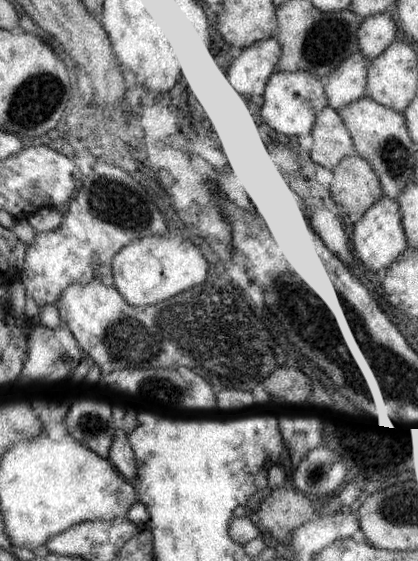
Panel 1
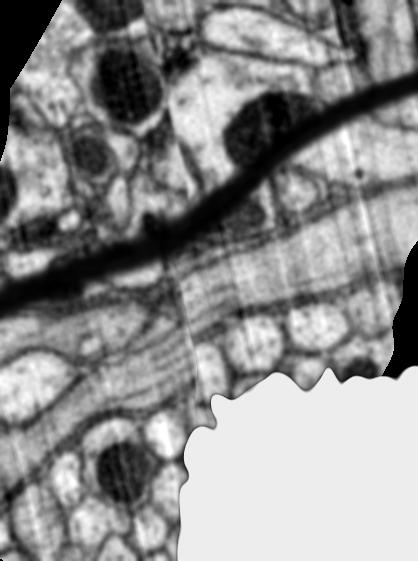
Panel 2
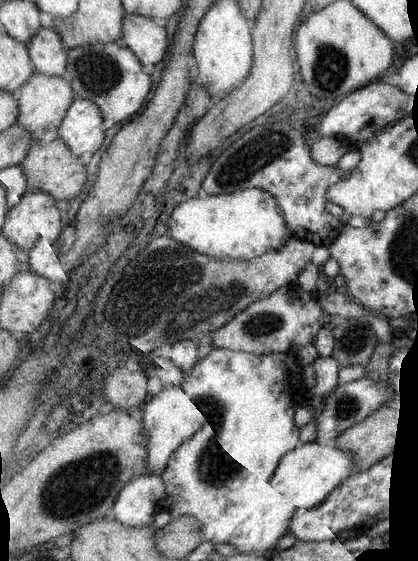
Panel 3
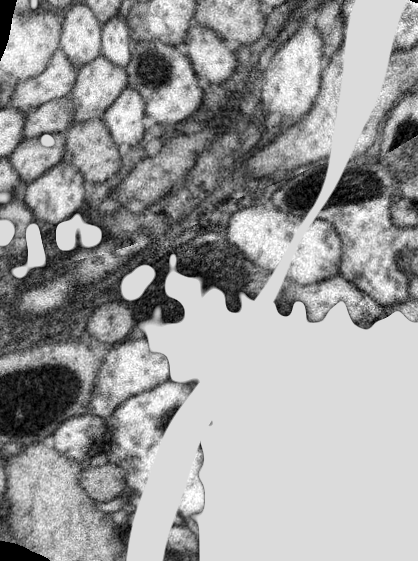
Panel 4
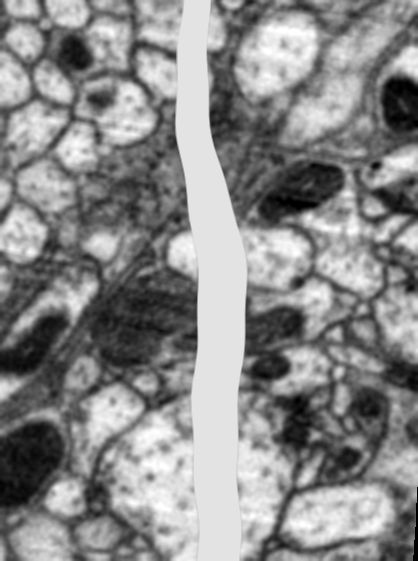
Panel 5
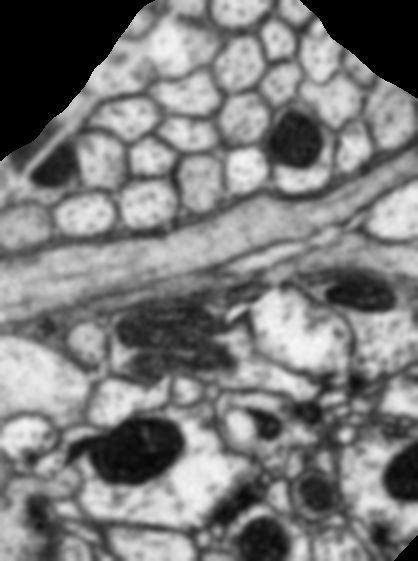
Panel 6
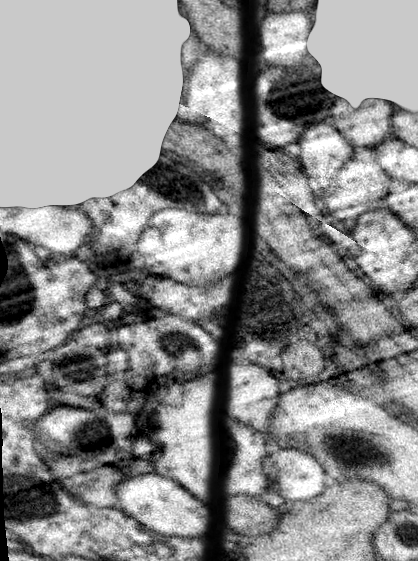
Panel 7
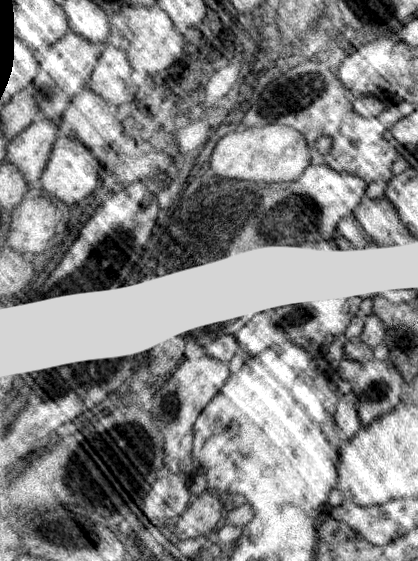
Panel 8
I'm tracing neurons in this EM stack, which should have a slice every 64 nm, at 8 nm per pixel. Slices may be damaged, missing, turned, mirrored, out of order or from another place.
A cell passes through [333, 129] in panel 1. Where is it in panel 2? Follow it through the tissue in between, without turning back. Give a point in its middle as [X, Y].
[164, 431]

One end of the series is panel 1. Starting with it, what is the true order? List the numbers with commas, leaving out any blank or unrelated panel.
1, 8, 5, 4, 3, 7, 6, 2

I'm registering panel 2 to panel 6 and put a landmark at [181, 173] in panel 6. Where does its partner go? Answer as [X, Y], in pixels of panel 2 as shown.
[230, 382]

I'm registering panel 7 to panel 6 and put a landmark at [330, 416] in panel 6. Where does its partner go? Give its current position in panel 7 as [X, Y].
[118, 295]

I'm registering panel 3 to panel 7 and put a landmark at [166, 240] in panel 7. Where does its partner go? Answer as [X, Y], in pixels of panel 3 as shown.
[263, 217]

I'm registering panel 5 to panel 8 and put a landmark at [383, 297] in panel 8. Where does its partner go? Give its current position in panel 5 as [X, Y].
[353, 366]

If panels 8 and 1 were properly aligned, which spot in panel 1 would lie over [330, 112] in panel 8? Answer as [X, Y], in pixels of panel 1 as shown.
[85, 223]

